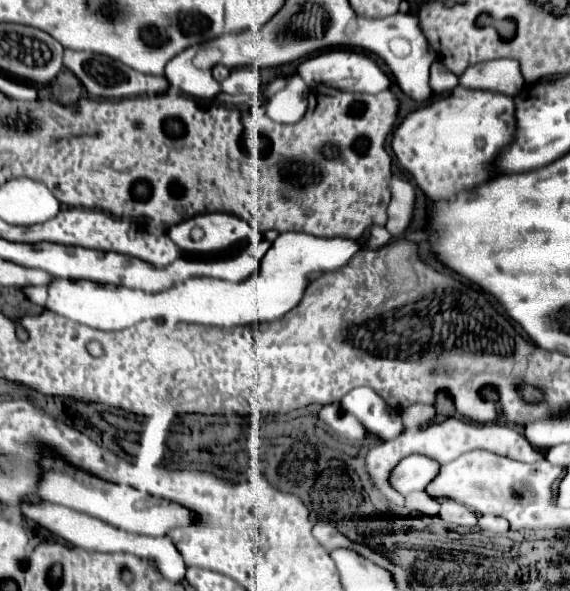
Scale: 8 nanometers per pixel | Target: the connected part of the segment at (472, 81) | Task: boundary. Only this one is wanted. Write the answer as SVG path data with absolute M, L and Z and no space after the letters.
M497 59L467 67L467 71L459 75L459 85L469 89L491 89L515 97L521 93L525 81L517 67L517 61Z

